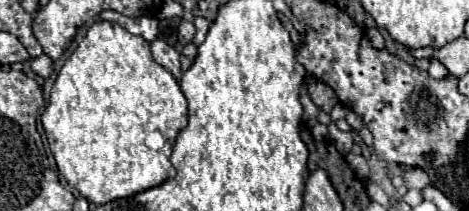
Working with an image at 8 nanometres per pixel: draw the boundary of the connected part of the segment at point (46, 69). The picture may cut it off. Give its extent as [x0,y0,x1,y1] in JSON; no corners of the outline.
[30,55,52,79]

